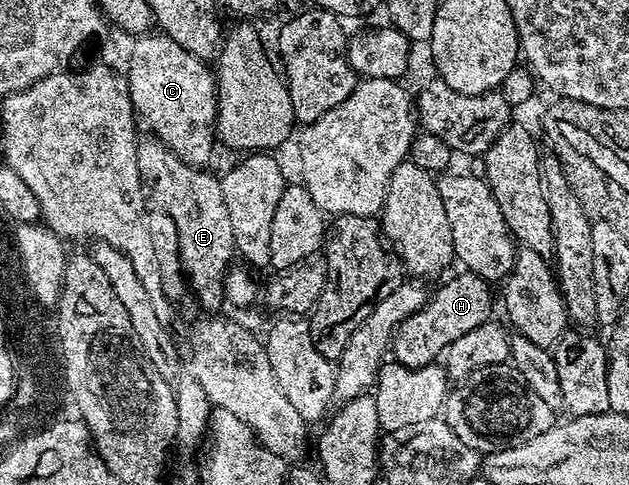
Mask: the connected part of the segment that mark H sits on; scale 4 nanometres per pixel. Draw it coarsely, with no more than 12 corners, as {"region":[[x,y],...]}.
{"region":[[463,269],[399,323],[394,362],[424,367],[492,318],[492,284]]}

